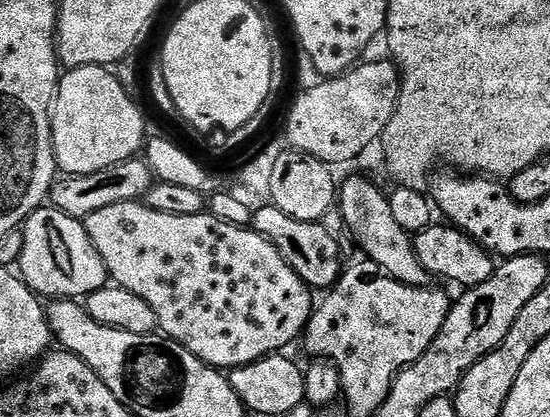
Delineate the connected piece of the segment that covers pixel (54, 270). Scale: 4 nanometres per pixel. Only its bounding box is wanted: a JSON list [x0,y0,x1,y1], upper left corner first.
[19,207,109,299]

